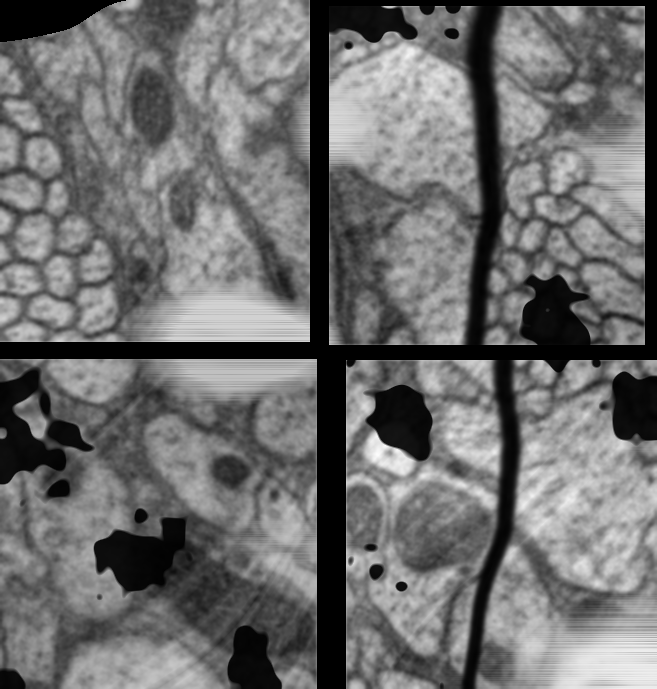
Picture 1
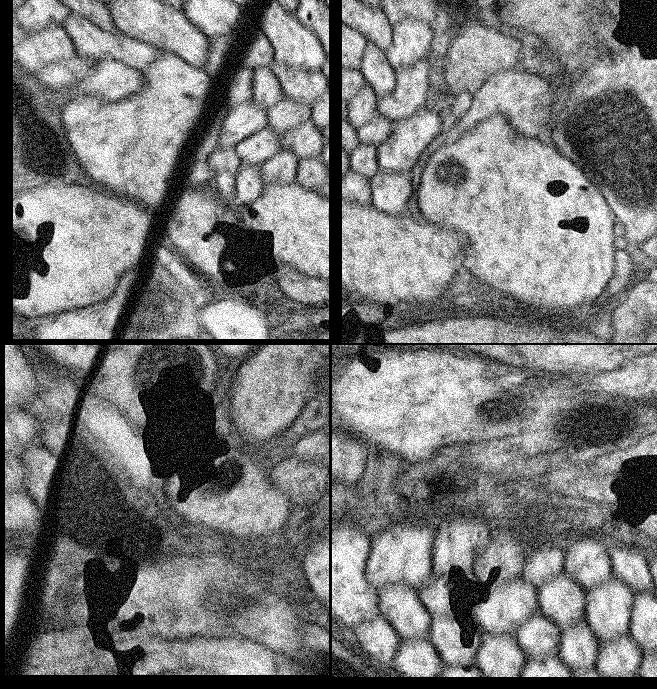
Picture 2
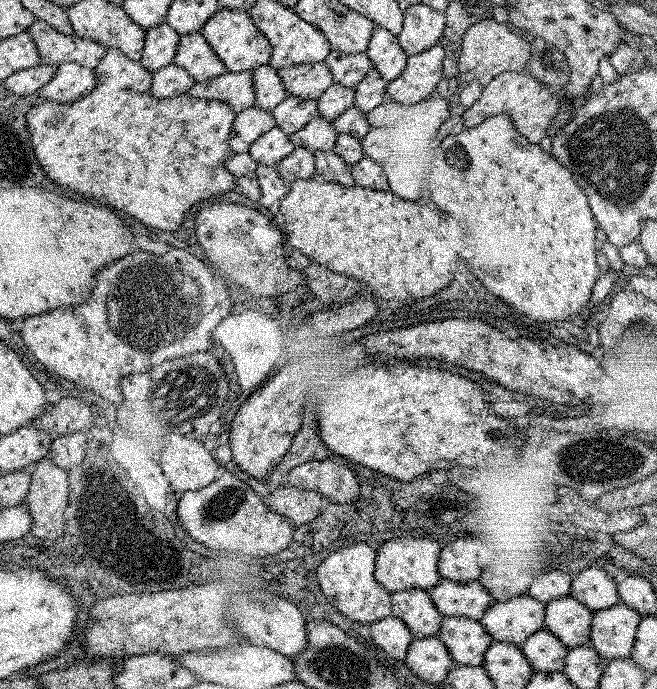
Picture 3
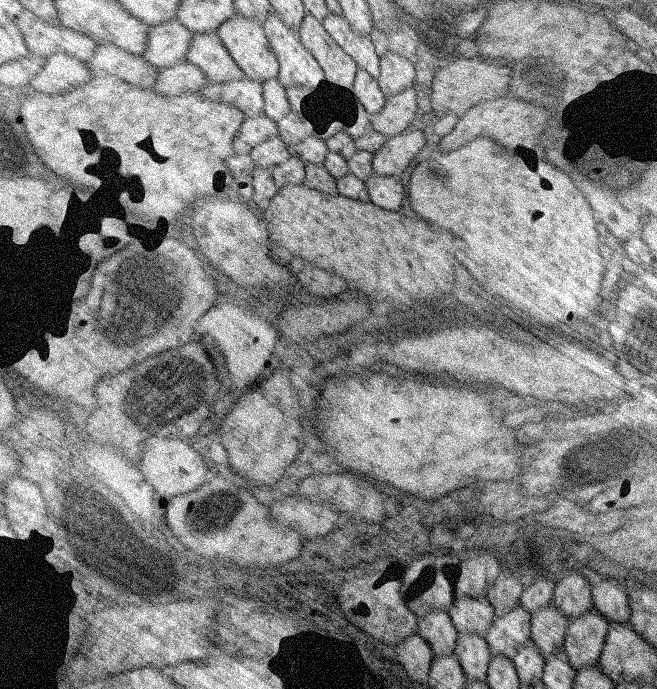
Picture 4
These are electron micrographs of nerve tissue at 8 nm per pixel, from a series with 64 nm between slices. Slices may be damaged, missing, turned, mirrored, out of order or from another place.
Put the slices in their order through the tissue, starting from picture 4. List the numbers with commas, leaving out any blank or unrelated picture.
4, 3, 2, 1

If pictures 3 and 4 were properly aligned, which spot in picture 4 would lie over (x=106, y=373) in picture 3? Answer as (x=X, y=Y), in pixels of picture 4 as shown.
(x=84, y=376)

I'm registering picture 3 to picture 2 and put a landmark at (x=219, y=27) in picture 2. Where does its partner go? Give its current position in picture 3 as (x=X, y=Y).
(x=150, y=15)

